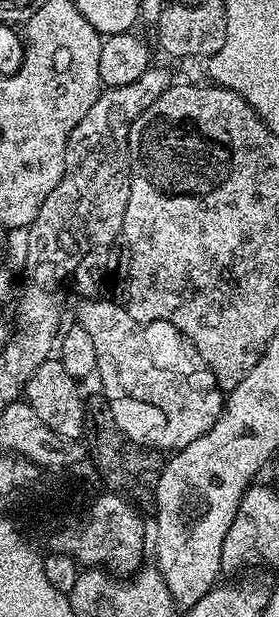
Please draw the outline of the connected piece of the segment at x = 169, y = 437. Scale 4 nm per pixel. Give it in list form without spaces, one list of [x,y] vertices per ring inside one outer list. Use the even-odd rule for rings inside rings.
[[[82,300],[76,324],[84,327],[95,343],[96,376],[101,377],[99,389],[109,400],[111,415],[115,415],[119,431],[123,431],[127,439],[135,439],[135,443],[146,445],[148,449],[176,451],[187,447],[187,443],[195,443],[199,435],[215,427],[225,407],[225,397],[218,389],[215,375],[207,367],[203,355],[199,355],[193,344],[171,323],[152,321],[138,325],[135,319],[131,319],[124,304],[101,300]]]

